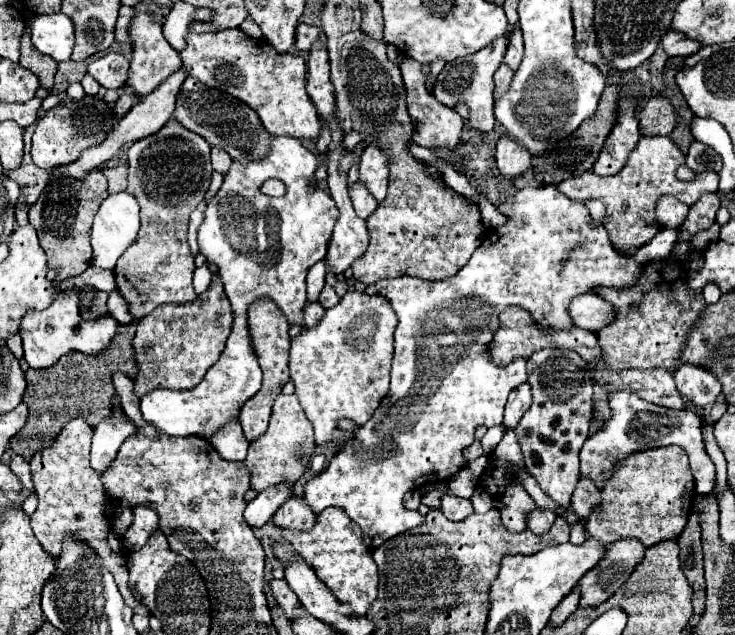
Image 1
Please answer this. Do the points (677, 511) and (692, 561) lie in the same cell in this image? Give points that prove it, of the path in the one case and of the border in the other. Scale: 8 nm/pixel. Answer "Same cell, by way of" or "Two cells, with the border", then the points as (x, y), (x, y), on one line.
Two cells, with the border (676, 540), (681, 535), (681, 532), (683, 532), (683, 530), (685, 529), (685, 526), (688, 522), (690, 511), (692, 511)

